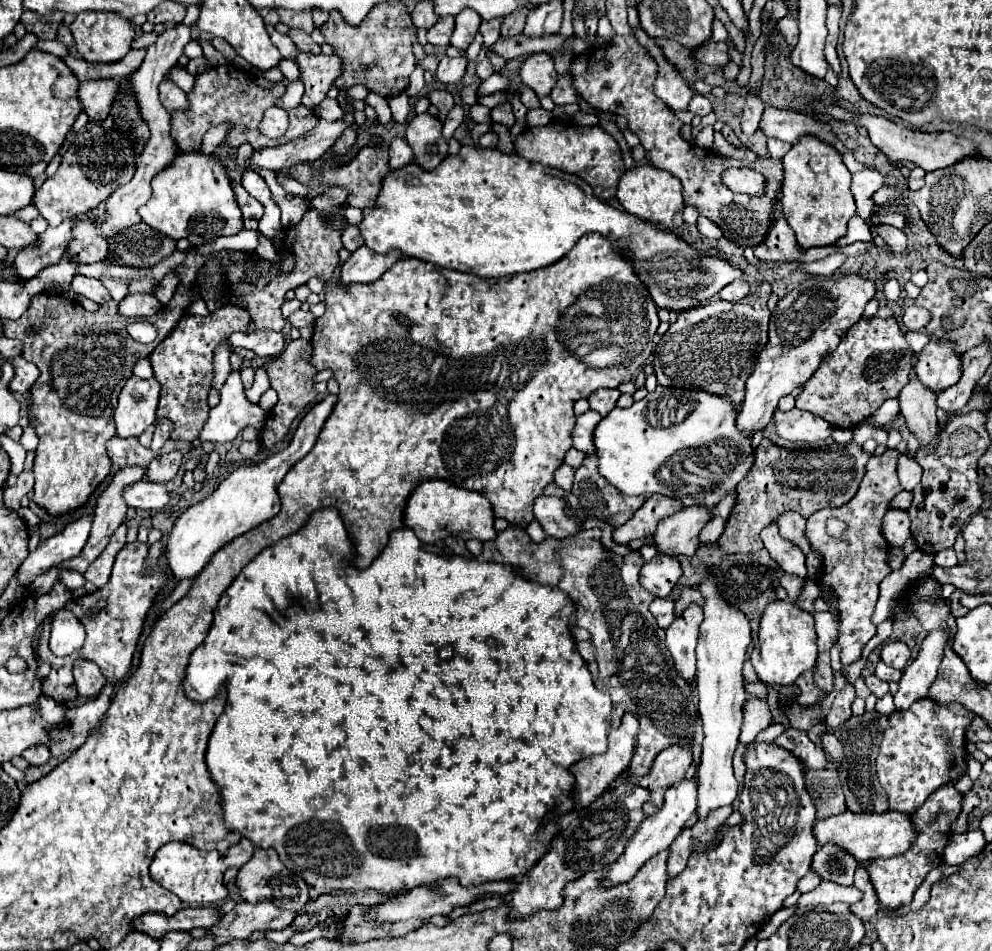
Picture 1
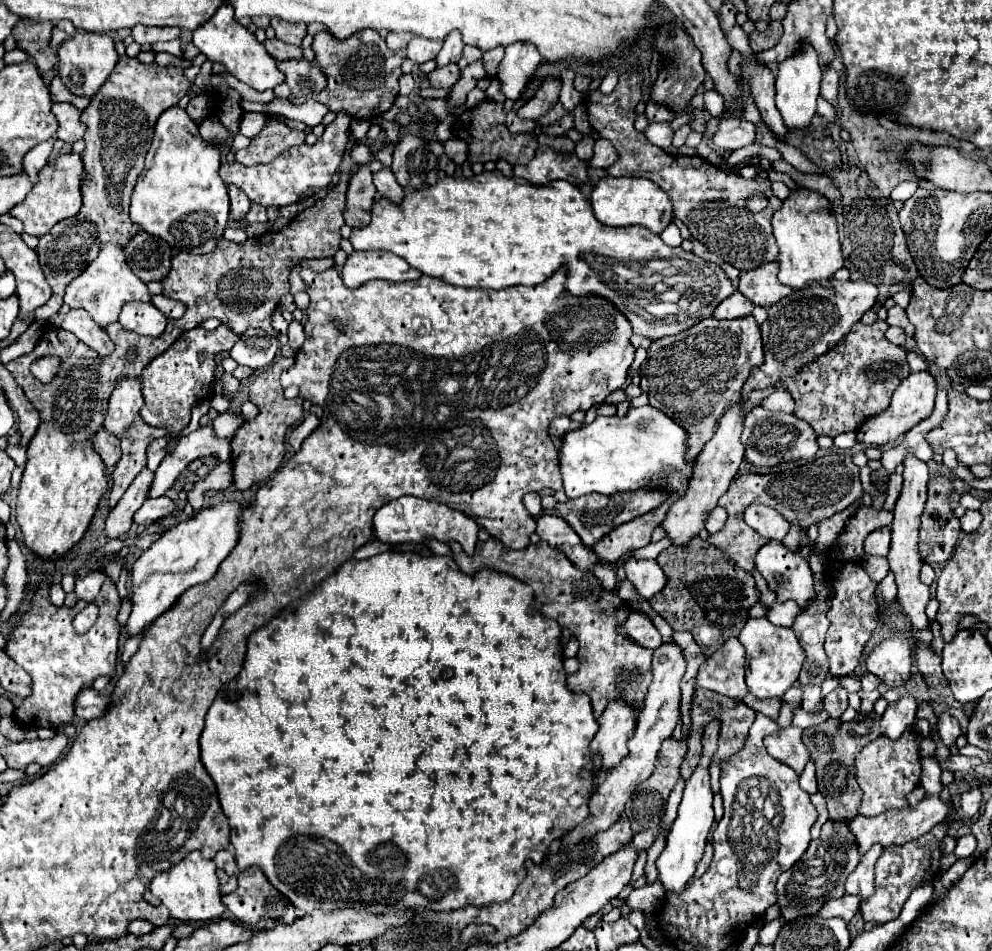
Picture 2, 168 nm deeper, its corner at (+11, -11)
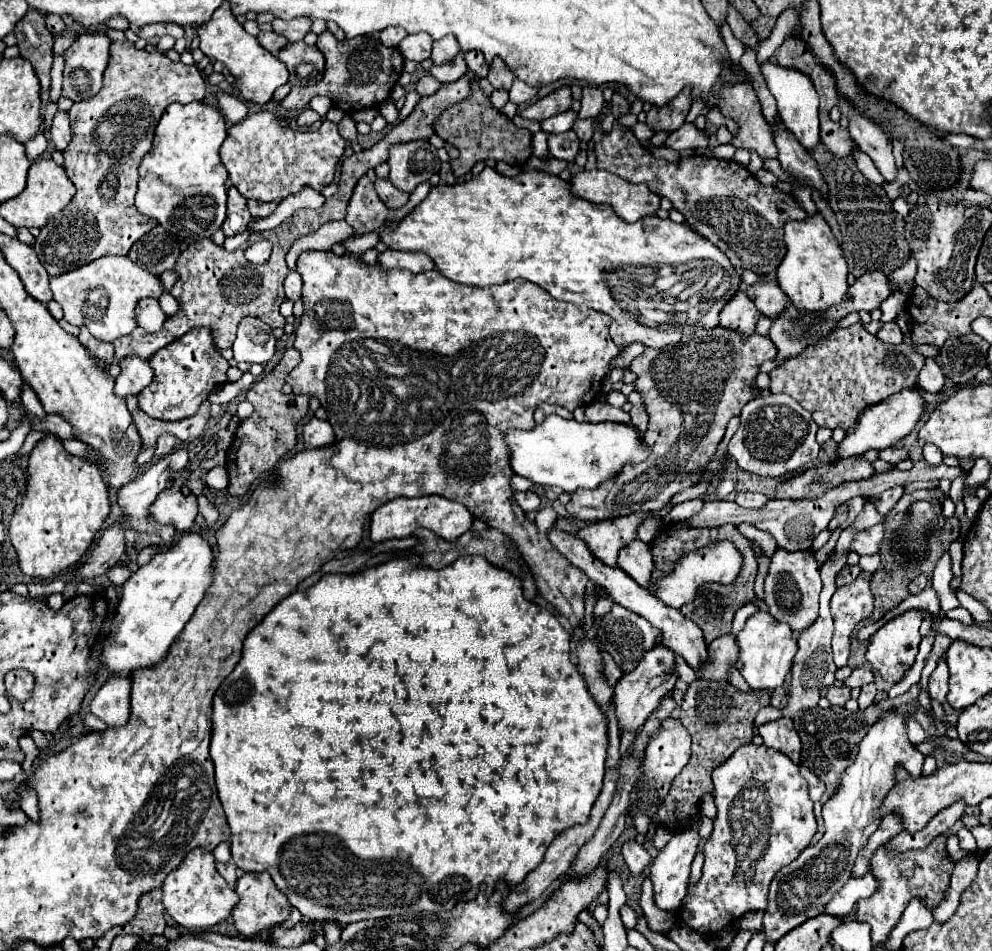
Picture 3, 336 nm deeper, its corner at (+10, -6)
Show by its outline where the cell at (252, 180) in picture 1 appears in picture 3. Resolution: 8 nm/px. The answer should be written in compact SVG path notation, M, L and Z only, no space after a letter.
M231 186L229 188L229 200L227 200L227 218L221 226L225 236L235 236L235 234L247 230L247 222L251 220L251 214L249 214L245 202L247 200Z

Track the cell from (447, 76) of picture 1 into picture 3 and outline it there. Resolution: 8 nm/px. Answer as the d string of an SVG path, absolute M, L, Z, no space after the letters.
M457 54L449 64L433 65L429 72L440 82L455 82L467 72L467 64L463 54Z

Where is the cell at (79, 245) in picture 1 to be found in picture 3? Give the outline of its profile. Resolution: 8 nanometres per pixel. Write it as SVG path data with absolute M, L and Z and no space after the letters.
M127 40L111 42L109 54L111 58L109 58L109 66L103 78L103 88L99 90L99 94L93 96L91 100L73 104L73 110L69 112L73 140L63 152L63 158L65 158L63 168L69 180L75 184L77 192L73 200L53 220L49 220L41 228L35 242L35 252L41 264L45 266L45 270L49 272L49 276L75 270L101 256L127 254L131 246L157 224L157 220L141 214L133 204L135 186L139 178L137 168L141 164L141 158L151 150L153 132L165 108L173 102L187 104L193 100L203 100L205 96L205 80L197 66L185 66L181 62L173 62L165 54L159 54L159 52L137 50Z

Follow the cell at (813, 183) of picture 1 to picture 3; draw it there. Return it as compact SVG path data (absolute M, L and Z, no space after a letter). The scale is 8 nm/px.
M815 214L805 222L787 222L785 244L787 254L777 268L777 282L795 308L801 312L825 312L829 306L839 304L849 288L847 262L823 216Z

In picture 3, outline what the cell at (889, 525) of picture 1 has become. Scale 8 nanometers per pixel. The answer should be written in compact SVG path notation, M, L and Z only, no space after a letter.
M875 524L871 528L865 528L861 530L855 540L851 542L849 546L849 552L857 552L859 556L863 554L875 554L879 550L879 544L883 540L883 534L885 534L885 528L883 524Z

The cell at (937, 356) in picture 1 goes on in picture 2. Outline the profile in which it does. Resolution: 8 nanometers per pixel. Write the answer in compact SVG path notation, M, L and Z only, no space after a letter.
M928 371L910 373L906 379L902 379L900 387L894 391L894 397L892 397L888 411L882 411L882 415L878 415L876 419L868 419L860 427L858 441L868 443L868 445L876 445L876 447L886 445L888 441L894 441L898 435L910 431L916 423L926 419L934 409L934 401L936 401L936 381L934 381L934 377Z

